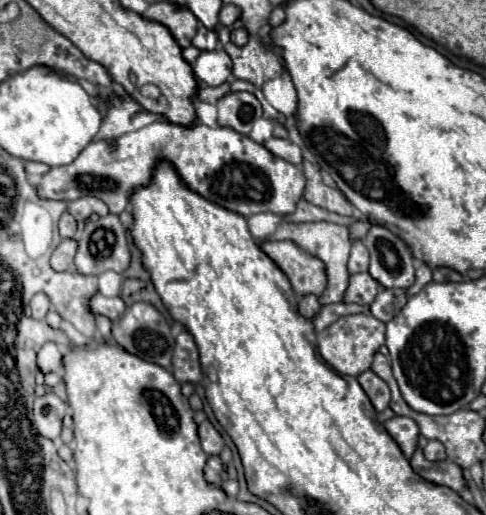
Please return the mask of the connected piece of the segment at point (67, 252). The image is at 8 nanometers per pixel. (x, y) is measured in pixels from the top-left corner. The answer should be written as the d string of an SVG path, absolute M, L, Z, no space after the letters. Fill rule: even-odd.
M63 239L51 257L51 267L55 271L71 271L75 251L77 251L77 241L75 239Z

